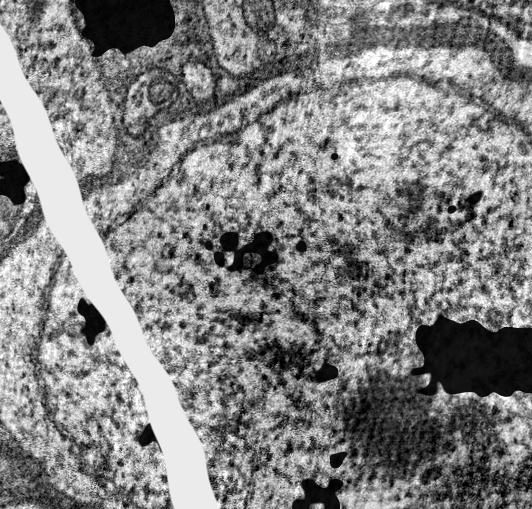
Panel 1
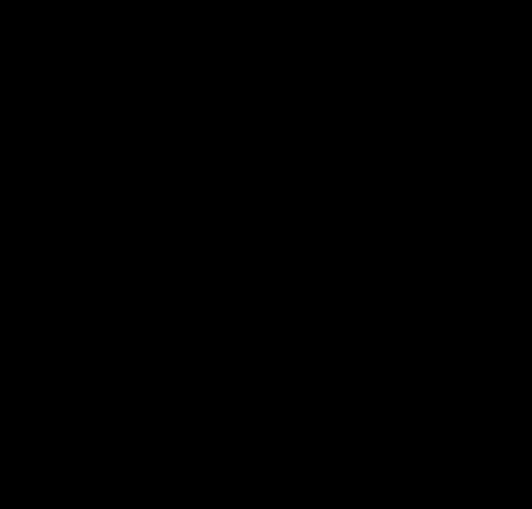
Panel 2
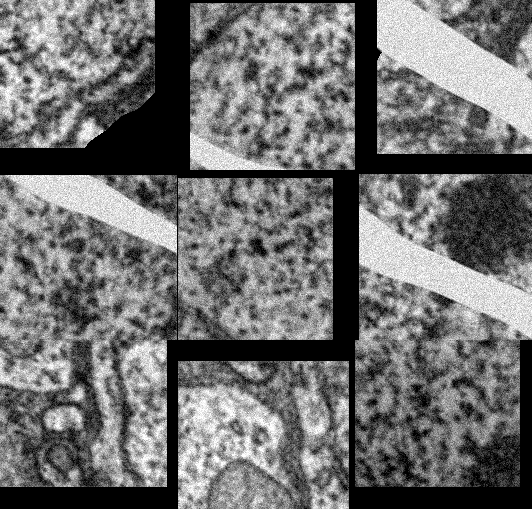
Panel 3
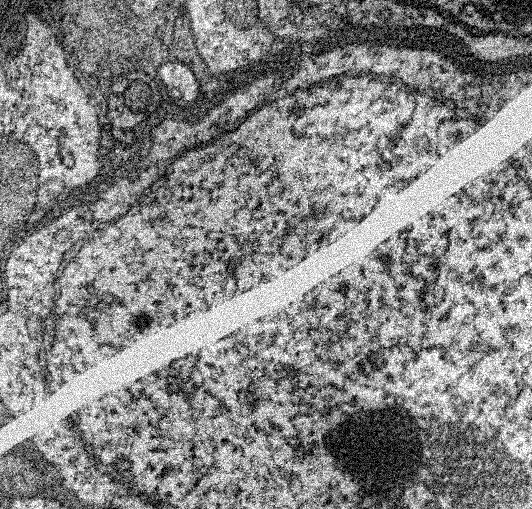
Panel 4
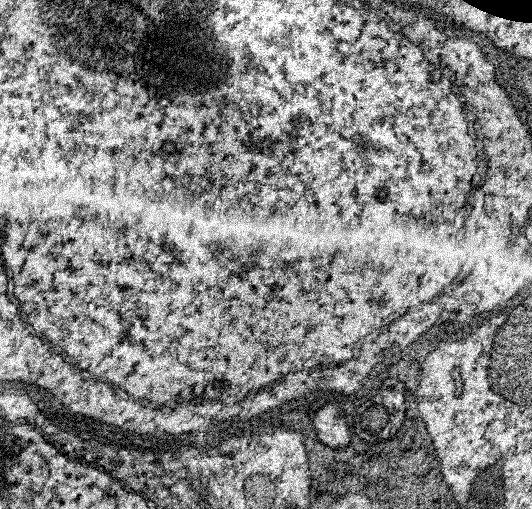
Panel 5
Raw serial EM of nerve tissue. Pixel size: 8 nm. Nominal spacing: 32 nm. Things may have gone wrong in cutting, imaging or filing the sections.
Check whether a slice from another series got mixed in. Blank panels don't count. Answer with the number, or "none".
none

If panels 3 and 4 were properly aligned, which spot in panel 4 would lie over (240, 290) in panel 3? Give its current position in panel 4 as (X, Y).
(92, 324)

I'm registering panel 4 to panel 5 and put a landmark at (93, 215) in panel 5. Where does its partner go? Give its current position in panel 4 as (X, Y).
(463, 278)

